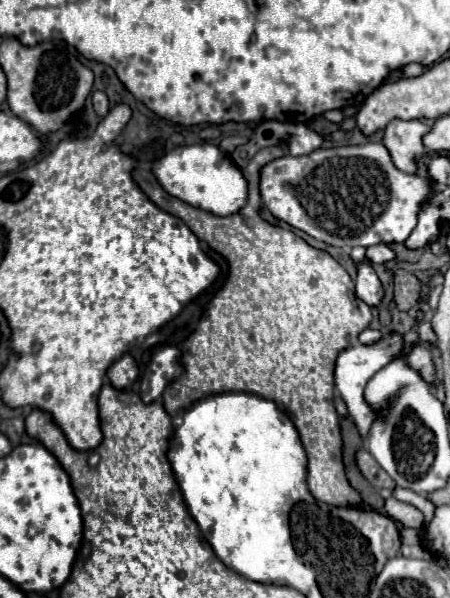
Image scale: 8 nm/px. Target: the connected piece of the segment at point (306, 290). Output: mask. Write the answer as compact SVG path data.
M262 148L262 150L258 150L258 154L252 158L250 166L244 170L246 176L252 176L252 184L250 184L250 202L246 204L246 208L244 208L242 212L232 214L232 216L228 216L228 218L216 218L214 214L204 212L204 210L200 210L200 208L194 208L194 206L190 206L190 204L186 204L186 202L182 202L182 200L178 200L178 198L170 198L170 194L168 194L162 186L158 186L156 176L154 176L152 172L140 168L140 166L132 172L136 184L142 188L142 192L144 192L156 206L160 206L160 208L166 210L168 214L174 214L174 216L178 216L180 220L184 220L186 226L198 236L198 240L204 240L210 248L214 248L216 252L220 252L220 254L230 262L230 276L228 276L226 284L218 290L218 294L216 294L214 300L210 302L206 314L204 314L202 320L198 322L196 330L194 330L192 336L184 342L184 348L182 348L182 364L186 366L186 370L184 370L184 374L182 374L180 378L176 378L176 380L164 390L164 394L162 394L162 396L164 396L164 408L166 408L166 412L168 412L170 416L178 416L182 410L190 408L196 400L202 400L202 398L206 398L208 394L222 394L222 392L248 392L248 394L256 394L256 396L262 396L262 398L268 398L268 400L272 400L272 402L276 402L276 404L280 406L280 410L284 410L284 412L290 416L290 420L294 422L296 430L300 432L300 440L302 440L302 444L304 444L304 448L306 448L306 454L308 454L308 488L310 488L312 496L314 496L316 500L326 502L326 504L332 504L332 506L356 506L356 508L358 508L358 506L362 506L362 498L360 498L360 494L350 486L350 482L348 482L348 478L346 478L346 472L344 472L344 464L342 464L340 416L336 414L336 408L334 408L334 364L336 364L338 354L340 354L342 350L354 346L354 344L358 342L360 332L368 328L368 324L372 322L372 308L370 308L368 304L364 304L364 302L356 296L354 280L350 278L350 274L348 274L328 252L316 250L316 248L312 248L310 244L306 244L298 234L294 234L294 232L290 232L290 230L282 230L280 226L272 226L272 224L268 224L266 220L260 218L260 214L258 214L258 198L260 198L260 192L258 192L258 172L260 172L260 168L262 168L264 164L268 164L270 160L274 160L274 158L282 156L282 154L284 154L282 148Z

